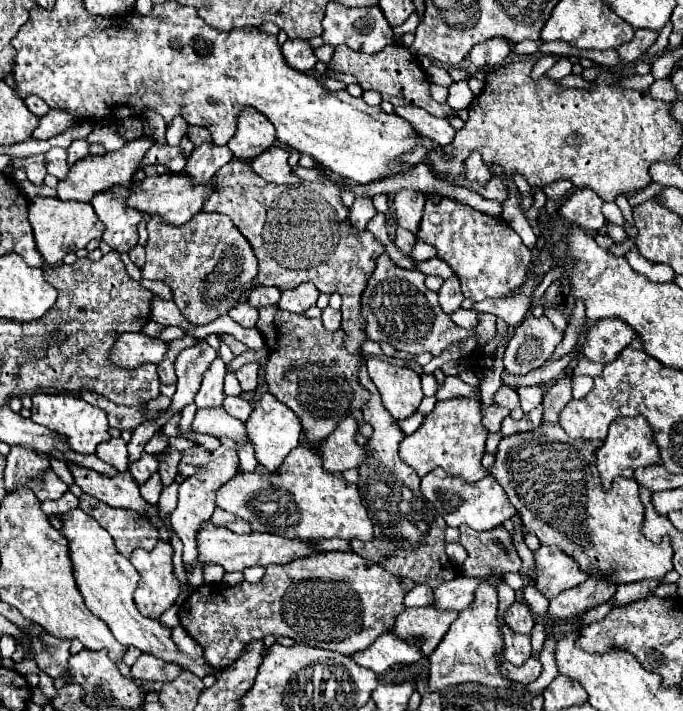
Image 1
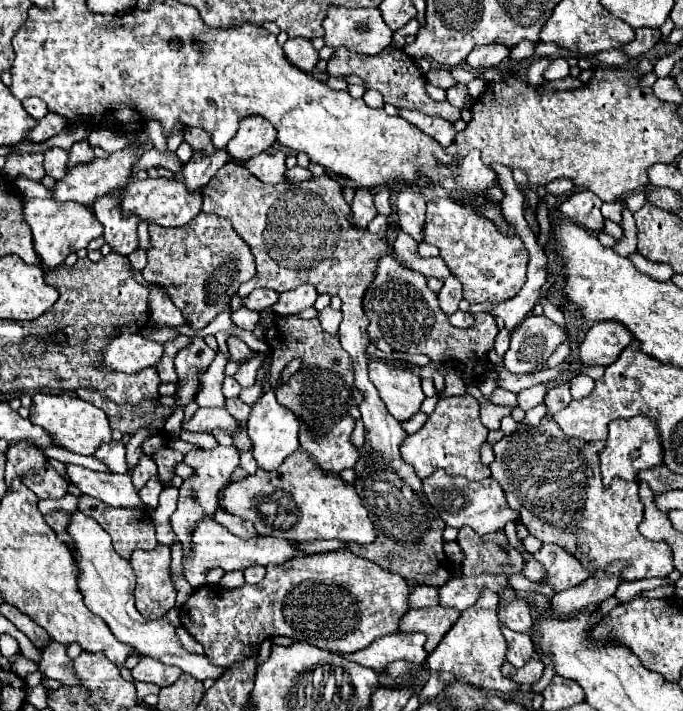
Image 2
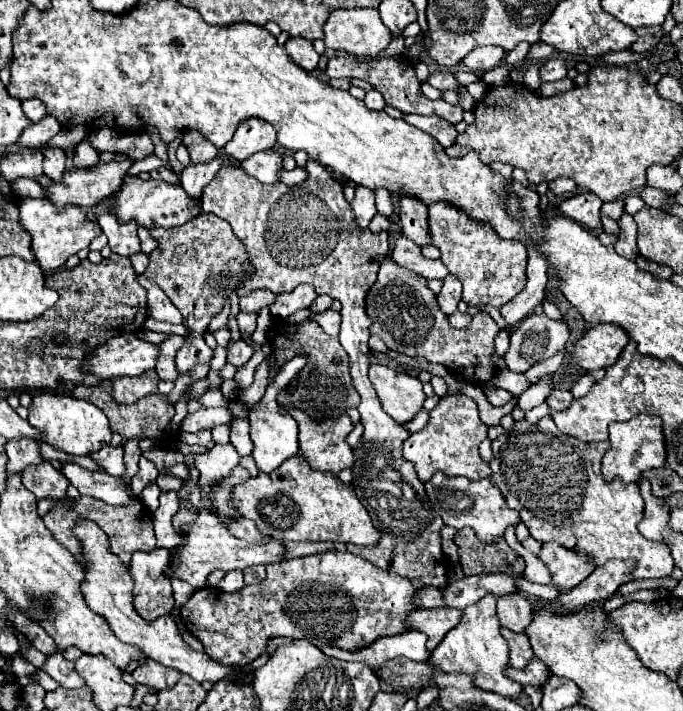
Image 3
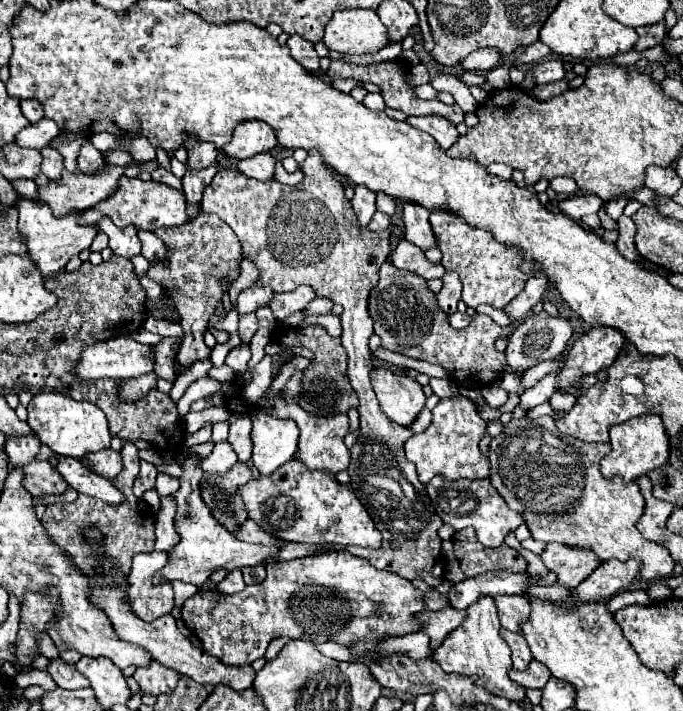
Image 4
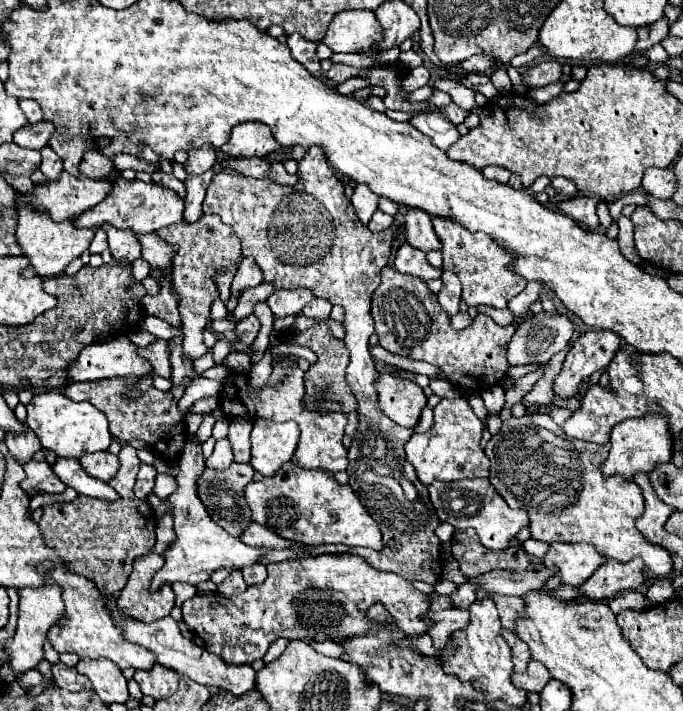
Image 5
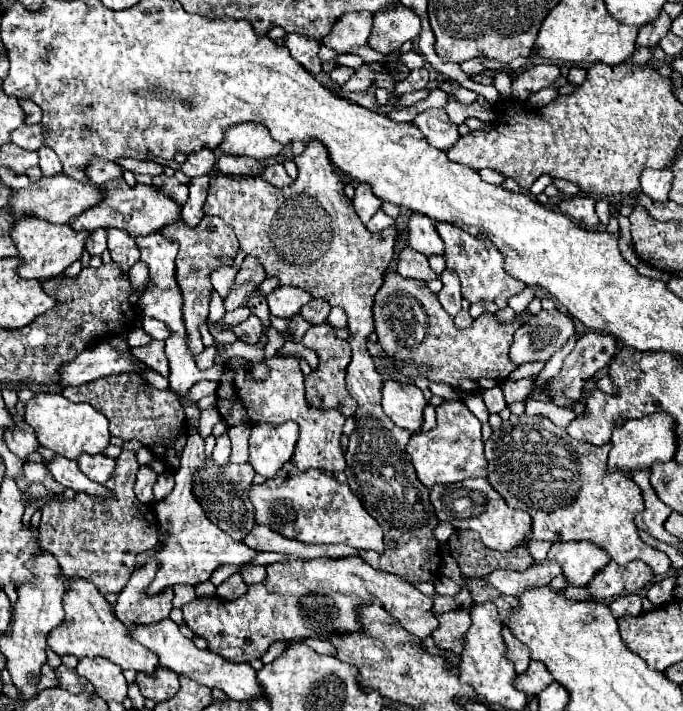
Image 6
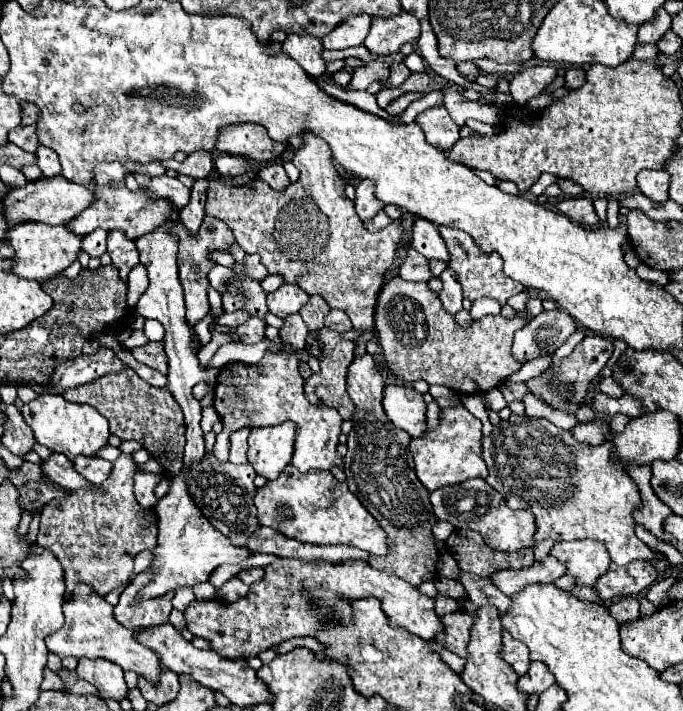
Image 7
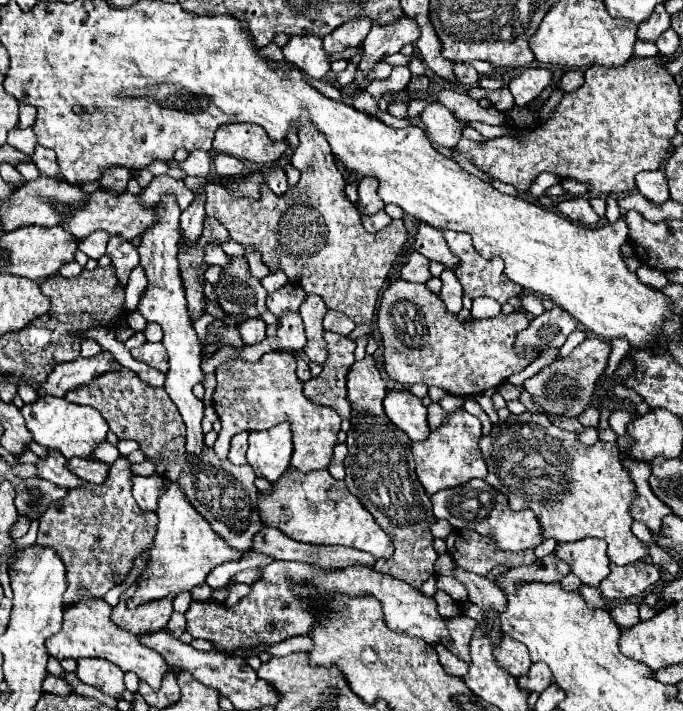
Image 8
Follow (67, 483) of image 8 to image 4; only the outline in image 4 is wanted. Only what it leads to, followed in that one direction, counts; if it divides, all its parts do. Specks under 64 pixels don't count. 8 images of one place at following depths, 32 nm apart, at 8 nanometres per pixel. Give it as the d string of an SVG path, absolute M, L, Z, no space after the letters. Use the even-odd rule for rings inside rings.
M60 458L56 470L80 494L100 498L106 504L122 504L126 500L124 492L120 492L120 488L116 488L116 484L112 484L112 480L108 480L106 476L96 476L94 472L86 470L74 458Z

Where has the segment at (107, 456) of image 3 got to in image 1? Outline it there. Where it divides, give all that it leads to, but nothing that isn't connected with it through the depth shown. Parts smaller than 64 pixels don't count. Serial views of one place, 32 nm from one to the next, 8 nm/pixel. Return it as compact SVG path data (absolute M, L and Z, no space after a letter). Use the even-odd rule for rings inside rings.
M110 438L96 448L96 456L120 472L128 470L128 444L122 438Z

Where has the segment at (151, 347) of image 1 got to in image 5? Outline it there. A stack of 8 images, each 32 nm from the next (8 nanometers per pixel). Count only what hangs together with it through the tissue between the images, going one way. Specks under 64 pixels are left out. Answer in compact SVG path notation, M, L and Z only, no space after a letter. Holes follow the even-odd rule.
M118 336L84 348L68 370L68 376L72 382L86 382L116 376L146 376L150 372L152 366L140 356L140 346L128 336Z

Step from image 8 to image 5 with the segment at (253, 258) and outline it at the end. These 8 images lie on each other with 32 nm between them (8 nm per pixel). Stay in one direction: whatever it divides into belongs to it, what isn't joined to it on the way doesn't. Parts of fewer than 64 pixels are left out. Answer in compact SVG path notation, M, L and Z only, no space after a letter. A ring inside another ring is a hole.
M244 258L236 276L234 276L234 282L232 282L232 288L230 292L242 292L244 288L248 286L258 286L262 282L262 272L260 268L256 266L256 262L252 258Z

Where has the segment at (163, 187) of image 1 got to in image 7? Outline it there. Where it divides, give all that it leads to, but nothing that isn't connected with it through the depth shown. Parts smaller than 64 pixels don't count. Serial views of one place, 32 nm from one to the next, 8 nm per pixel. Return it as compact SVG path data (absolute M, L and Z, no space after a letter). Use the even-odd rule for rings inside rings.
M98 184L96 186L96 196L98 200L86 208L84 212L80 212L80 216L76 216L74 220L68 222L68 228L74 234L90 234L96 228L102 230L122 230L128 238L136 240L138 236L144 236L152 230L156 230L160 224L168 222L168 216L172 216L174 206L166 200L166 198L152 198L148 188L138 188L134 192L130 192L126 186L124 188L112 188L112 184Z

